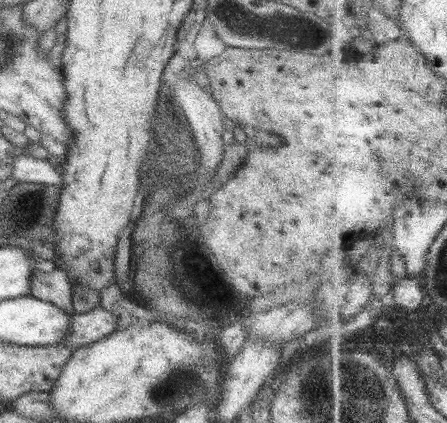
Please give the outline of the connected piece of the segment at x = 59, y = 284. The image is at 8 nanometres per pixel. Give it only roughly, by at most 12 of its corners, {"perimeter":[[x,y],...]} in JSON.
{"perimeter":[[33,269],[29,295],[74,314],[67,273]]}

